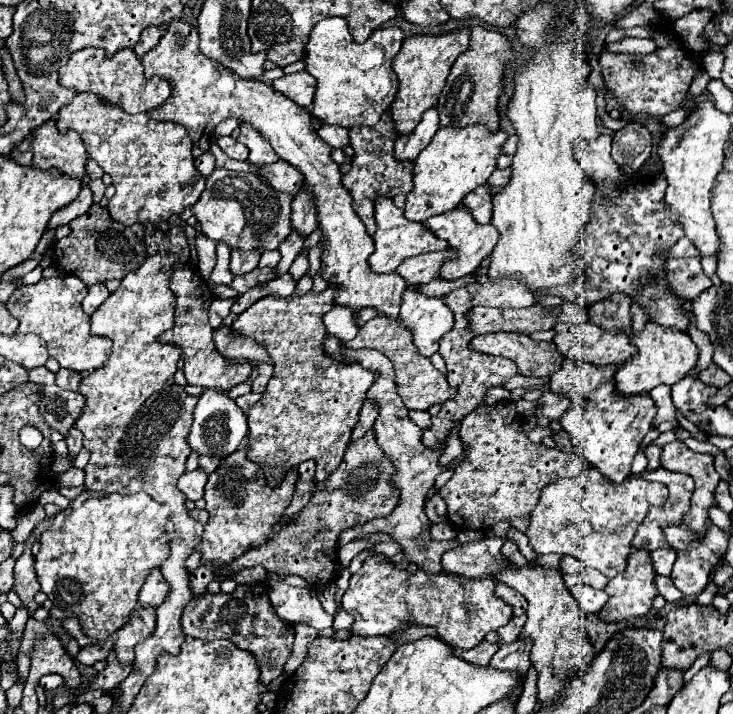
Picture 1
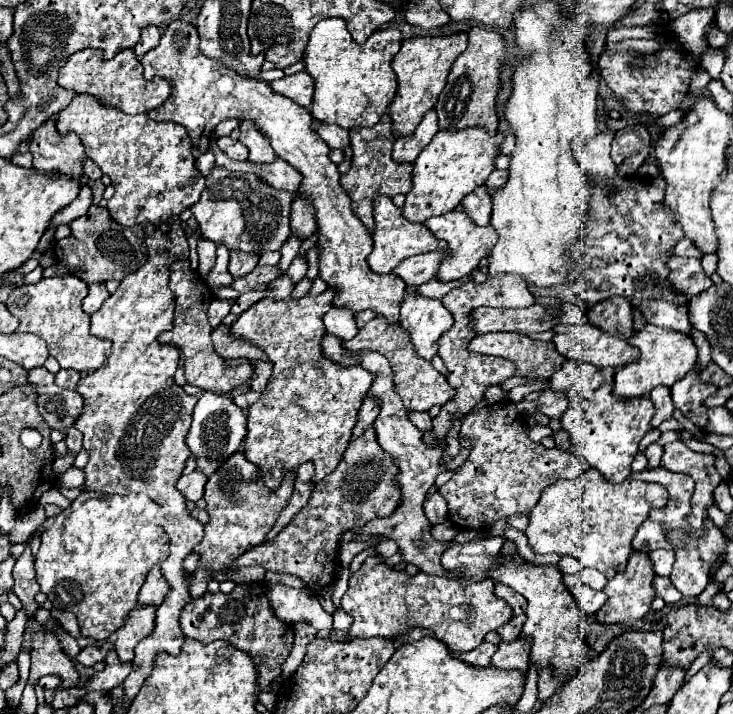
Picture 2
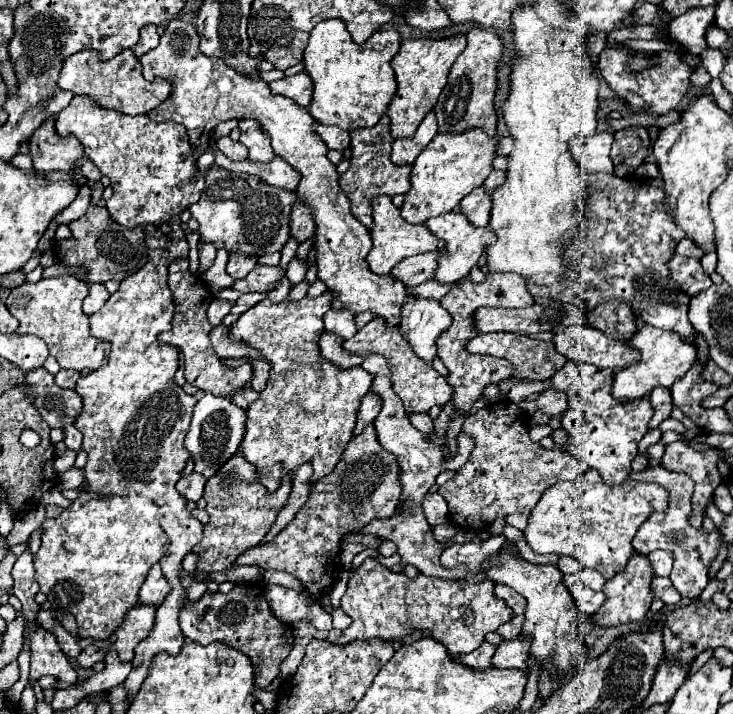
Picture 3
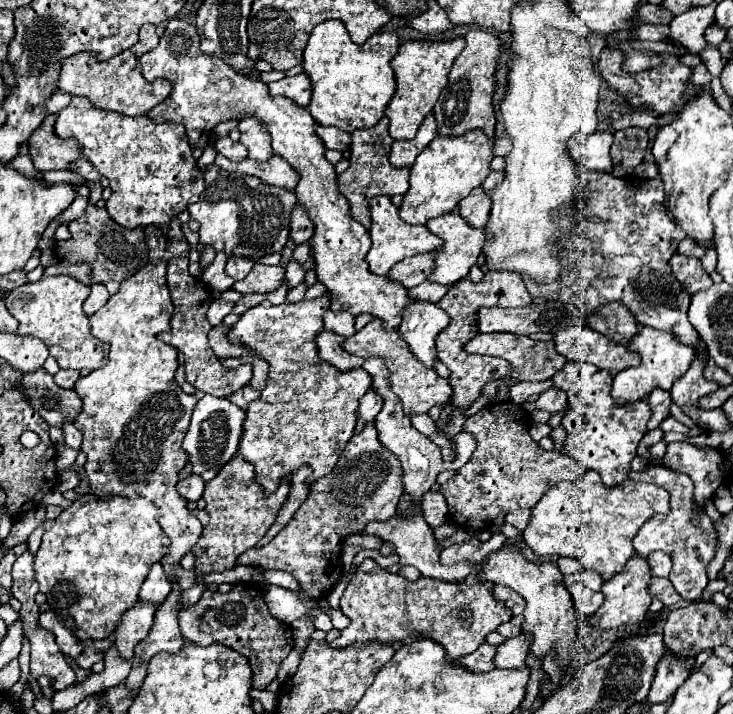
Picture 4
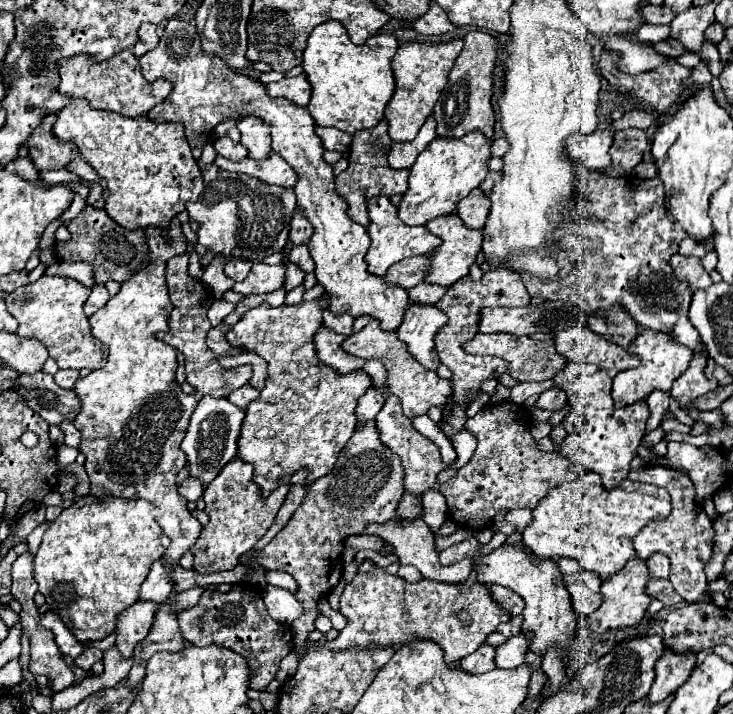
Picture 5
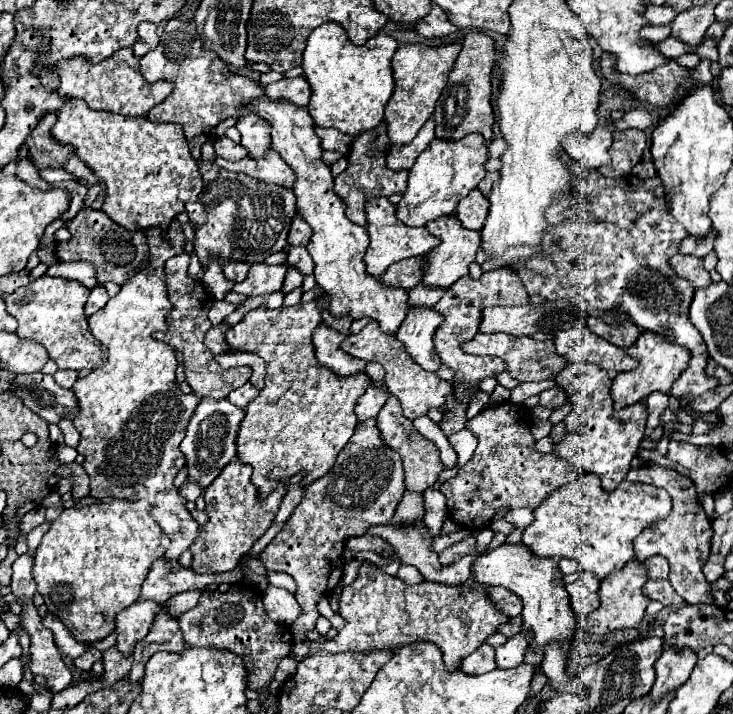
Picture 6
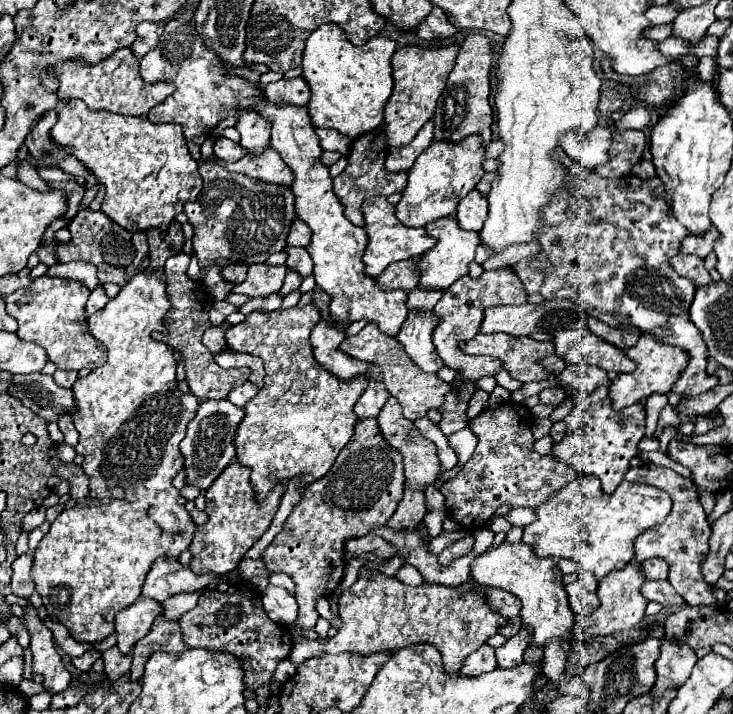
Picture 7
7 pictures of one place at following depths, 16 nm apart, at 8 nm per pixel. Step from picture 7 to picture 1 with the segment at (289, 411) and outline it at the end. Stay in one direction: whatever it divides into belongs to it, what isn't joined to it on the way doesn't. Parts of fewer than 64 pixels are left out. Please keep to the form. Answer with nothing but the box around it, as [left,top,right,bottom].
[232,284,376,484]

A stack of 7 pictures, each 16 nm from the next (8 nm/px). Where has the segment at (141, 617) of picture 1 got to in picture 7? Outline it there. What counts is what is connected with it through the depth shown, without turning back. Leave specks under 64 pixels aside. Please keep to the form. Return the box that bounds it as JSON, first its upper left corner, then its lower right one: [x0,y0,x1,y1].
[116,598,162,656]

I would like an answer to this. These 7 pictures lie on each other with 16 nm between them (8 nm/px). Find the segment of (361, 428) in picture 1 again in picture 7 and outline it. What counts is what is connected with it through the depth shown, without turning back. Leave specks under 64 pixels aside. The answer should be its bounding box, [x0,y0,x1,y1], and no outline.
[354,378,390,420]

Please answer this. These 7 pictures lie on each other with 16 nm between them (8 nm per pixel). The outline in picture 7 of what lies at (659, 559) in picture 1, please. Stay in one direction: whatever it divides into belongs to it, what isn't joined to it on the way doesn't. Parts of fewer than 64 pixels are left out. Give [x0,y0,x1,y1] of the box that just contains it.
[642,560,668,580]

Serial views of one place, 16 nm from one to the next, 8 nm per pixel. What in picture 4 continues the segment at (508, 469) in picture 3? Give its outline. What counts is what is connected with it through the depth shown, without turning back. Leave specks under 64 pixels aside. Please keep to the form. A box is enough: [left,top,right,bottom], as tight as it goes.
[438,400,584,532]

